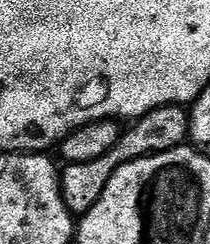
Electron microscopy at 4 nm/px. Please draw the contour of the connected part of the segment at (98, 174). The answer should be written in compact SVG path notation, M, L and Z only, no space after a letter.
M169 104L167 108L157 108L143 116L141 120L133 121L132 126L123 131L121 138L104 154L104 158L92 158L92 162L80 162L79 164L66 164L61 169L62 193L68 210L75 214L84 214L96 206L100 194L104 194L104 186L124 166L133 160L139 160L145 156L155 156L158 152L167 152L173 148L181 148L187 143L190 135L190 113L185 107L177 104Z

